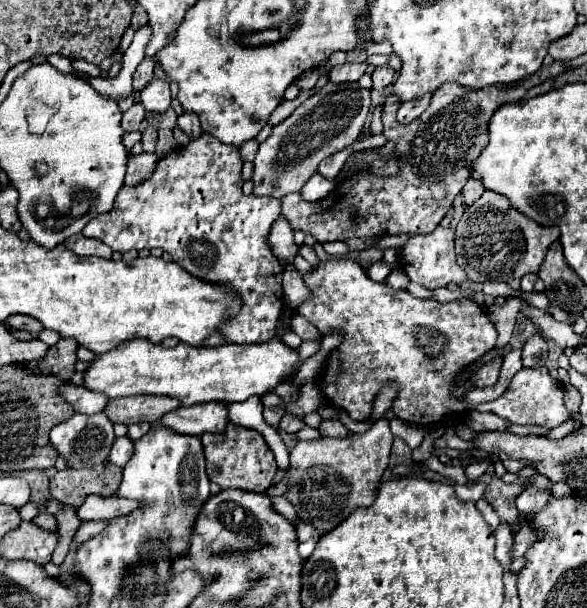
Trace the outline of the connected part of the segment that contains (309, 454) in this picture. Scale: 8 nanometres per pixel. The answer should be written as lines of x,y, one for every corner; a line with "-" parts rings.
378,419
374,427
366,433
352,433
346,439
330,439
322,437
318,441
300,441
292,451
290,451
290,467
286,477
272,485
266,495
272,497
286,497
296,511
300,513
300,519
314,525
320,535
326,531
334,529
338,523
342,523
354,509
358,507
370,507
374,503
376,489
380,485
380,477
388,467
388,457
390,457
390,445
392,445
394,435
388,429
388,419

